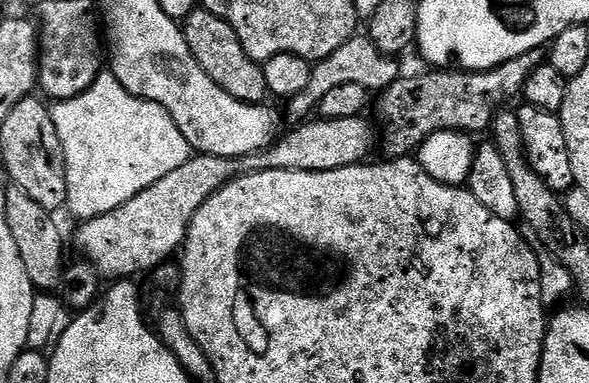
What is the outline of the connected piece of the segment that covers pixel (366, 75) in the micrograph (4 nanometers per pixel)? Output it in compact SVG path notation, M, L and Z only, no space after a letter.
M354 35L339 51L335 51L322 61L313 65L313 78L307 83L307 91L299 91L299 95L288 98L289 117L293 123L304 123L314 116L317 104L335 87L343 83L359 83L369 89L370 94L380 94L381 90L391 87L397 78L402 76L403 69L397 66L397 57L386 57L368 35Z

